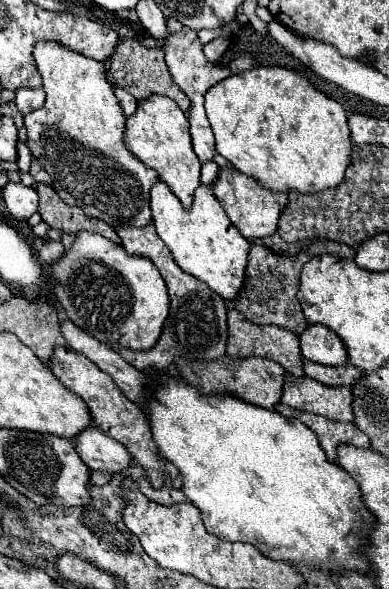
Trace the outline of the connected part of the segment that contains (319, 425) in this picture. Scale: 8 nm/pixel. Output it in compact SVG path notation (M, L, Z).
M277 404L277 412L287 416L287 418L297 418L305 426L309 426L317 434L317 438L319 438L319 442L321 442L321 446L327 452L327 458L331 462L337 462L339 444L351 444L351 446L357 446L357 448L369 448L369 436L363 434L355 424L335 422L335 420L329 420L325 416L307 414L307 412L295 410L295 408L285 406L285 404Z

